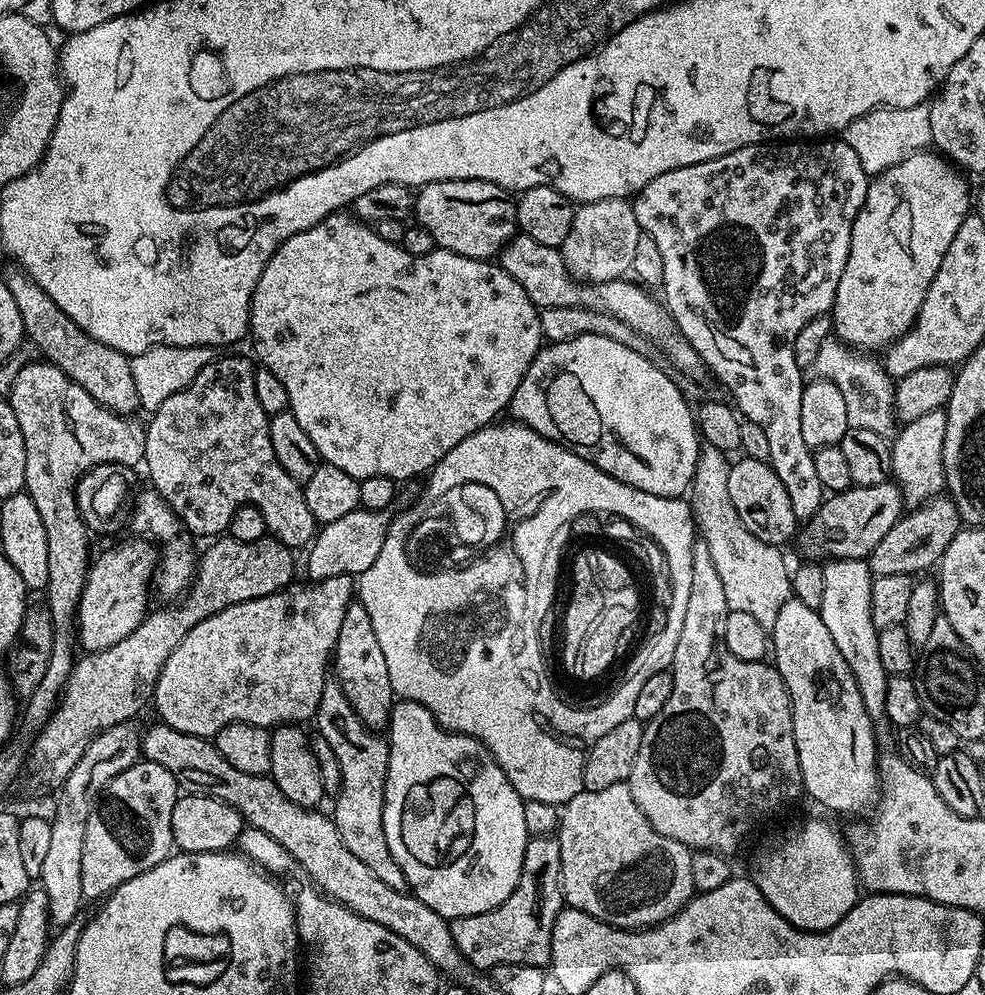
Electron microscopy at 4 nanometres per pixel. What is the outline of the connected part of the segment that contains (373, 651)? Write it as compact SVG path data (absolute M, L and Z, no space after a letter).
M359 602L348 606L345 616L342 617L342 627L338 630L338 642L334 653L334 676L340 681L346 698L350 698L350 706L354 706L358 718L362 718L364 725L373 730L387 729L394 703L390 674L386 670L382 645L374 634L374 621L370 618L366 606Z

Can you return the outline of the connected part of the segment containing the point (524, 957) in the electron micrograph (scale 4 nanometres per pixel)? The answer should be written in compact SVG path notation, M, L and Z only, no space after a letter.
M555 835L533 836L526 846L518 886L494 910L486 914L459 916L451 921L452 937L458 950L478 970L490 970L499 964L521 964L544 968L552 963L552 931L560 909L565 907L560 889L562 850Z

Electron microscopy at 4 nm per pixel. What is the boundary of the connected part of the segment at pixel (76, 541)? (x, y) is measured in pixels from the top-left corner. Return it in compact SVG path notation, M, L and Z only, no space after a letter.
M47 362L27 364L18 370L13 389L6 398L12 403L14 418L18 418L22 442L26 442L24 491L34 498L34 506L38 506L42 526L46 526L46 550L50 550L46 607L52 616L54 646L50 666L46 666L46 678L38 682L34 694L26 698L28 705L22 708L24 728L29 734L35 734L52 717L78 659L77 653L72 651L78 648L76 611L90 567L90 533L76 505L76 484L82 474L99 464L139 465L146 450L146 434L143 423L132 420L136 418L131 415L106 410L106 406L94 402L82 386L66 378L58 366Z

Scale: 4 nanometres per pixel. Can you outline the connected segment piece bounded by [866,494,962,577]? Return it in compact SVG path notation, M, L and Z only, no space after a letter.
M941 494L932 497L919 508L908 510L901 515L900 521L886 533L886 538L874 546L868 557L868 568L873 576L882 574L906 574L915 577L924 574L927 568L935 569L939 565L942 554L950 542L962 530L962 521L958 514L958 506L954 506L952 497Z

